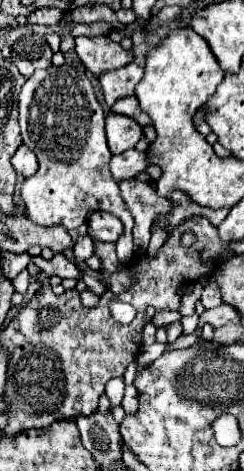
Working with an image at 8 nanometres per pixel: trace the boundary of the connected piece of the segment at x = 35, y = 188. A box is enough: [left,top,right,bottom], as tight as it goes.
[19,65,133,263]

